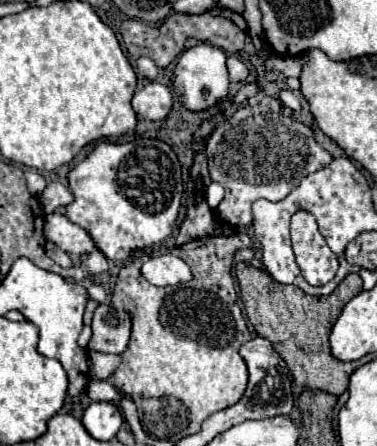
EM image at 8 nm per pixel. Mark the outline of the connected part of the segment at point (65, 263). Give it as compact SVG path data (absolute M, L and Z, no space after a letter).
M47 243L47 255L53 259L53 261L57 261L61 267L71 267L73 265L73 261L71 261L71 257L63 251L63 249L59 249L55 243Z

